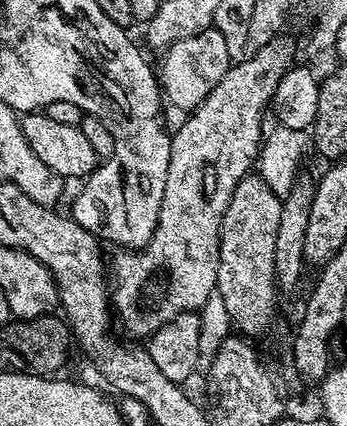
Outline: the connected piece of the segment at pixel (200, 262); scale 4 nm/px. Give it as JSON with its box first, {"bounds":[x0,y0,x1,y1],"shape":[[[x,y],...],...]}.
{"bounds":[112,38,295,338],"shape":[[[275,38],[257,52],[251,60],[231,63],[230,69],[216,82],[212,94],[189,113],[190,116],[170,137],[168,182],[164,182],[164,198],[160,218],[152,238],[143,248],[115,251],[112,260],[112,312],[134,336],[149,338],[164,322],[172,322],[176,314],[198,312],[218,286],[220,258],[220,226],[224,210],[232,198],[232,190],[245,176],[251,175],[264,139],[262,115],[271,107],[274,91],[284,74],[295,63],[294,44]]]}

